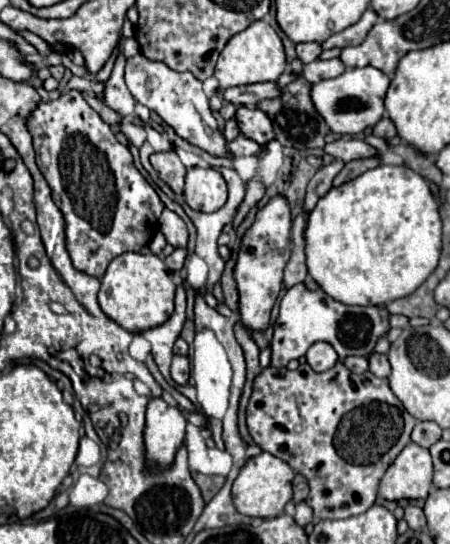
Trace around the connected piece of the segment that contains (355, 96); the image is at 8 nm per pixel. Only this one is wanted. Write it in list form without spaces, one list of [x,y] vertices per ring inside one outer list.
[[[366,65],[366,67],[346,69],[342,75],[334,79],[324,79],[312,85],[310,97],[312,97],[316,111],[324,117],[324,121],[334,133],[356,135],[368,127],[374,127],[384,117],[386,113],[384,95],[388,87],[390,87],[390,77],[384,75],[380,69]]]

